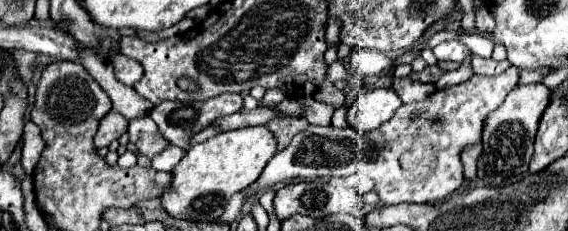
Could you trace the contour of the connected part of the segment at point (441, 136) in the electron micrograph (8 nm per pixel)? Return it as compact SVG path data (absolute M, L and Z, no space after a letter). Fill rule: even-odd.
M511 66L505 74L493 78L471 76L471 80L437 90L421 102L403 104L389 122L369 134L357 134L349 130L349 126L307 126L293 136L285 150L269 160L261 178L249 186L249 198L289 178L317 180L327 176L349 176L355 170L363 170L375 180L383 204L441 202L463 184L465 178L459 154L469 144L481 144L481 124L517 86L517 72L519 70Z

